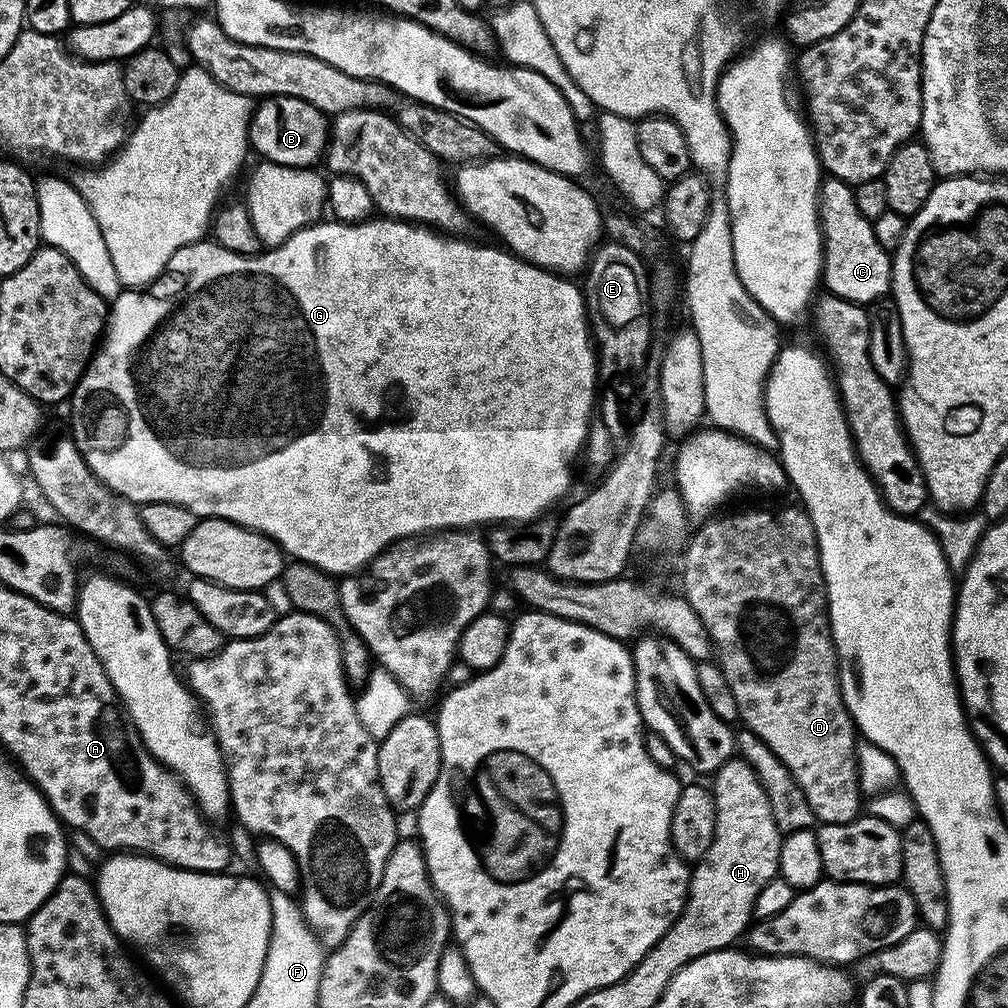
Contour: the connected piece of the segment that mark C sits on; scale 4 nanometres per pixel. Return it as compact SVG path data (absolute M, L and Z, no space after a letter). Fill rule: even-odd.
M831 178L823 181L820 190L820 229L824 231L823 283L838 299L863 306L876 306L893 295L893 257L880 245L872 229L873 221L858 210L851 184Z

